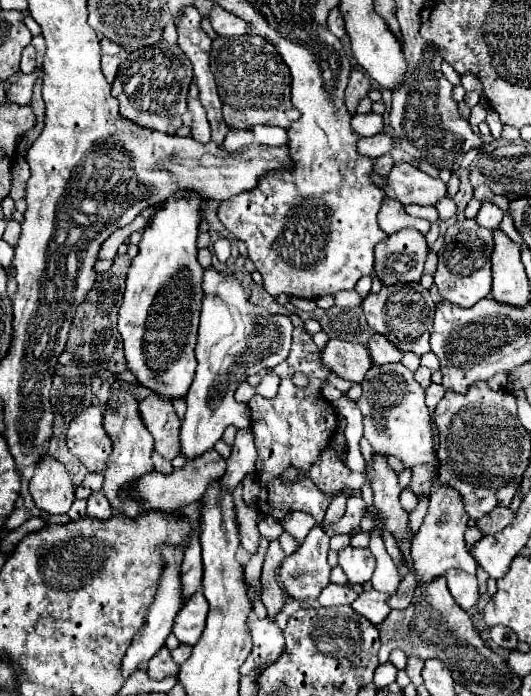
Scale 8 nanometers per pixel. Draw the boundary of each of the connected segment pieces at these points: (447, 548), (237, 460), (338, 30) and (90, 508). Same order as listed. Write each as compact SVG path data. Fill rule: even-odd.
M435 468L435 474L431 478L431 494L427 496L427 504L429 504L429 510L427 510L427 516L419 528L419 534L415 536L413 540L413 548L411 548L411 556L415 560L415 572L409 572L397 592L393 596L389 596L389 606L391 608L407 608L409 602L411 602L411 596L417 588L417 582L423 580L423 582L429 582L437 576L443 576L449 568L461 568L469 574L477 574L477 562L473 560L473 556L469 554L467 550L467 544L465 544L465 530L467 530L467 522L469 522L469 516L465 512L465 504L463 504L463 498L459 496L459 492L455 492L451 486L443 484L441 478L439 478L439 470ZM473 560L473 562L469 562Z
M238 430L233 442L233 452L227 458L227 470L221 478L223 488L233 490L245 478L247 472L255 470L255 460L257 460L257 448L251 430Z
M333 8L333 10L329 12L327 28L329 28L329 32L335 34L337 38L343 38L343 36L345 36L345 24L343 24L343 16L339 14L339 8Z
M97 492L95 496L91 496L91 500L87 500L87 516L99 518L99 520L107 520L107 518L113 516L111 504L109 504L109 500L103 496L103 492Z

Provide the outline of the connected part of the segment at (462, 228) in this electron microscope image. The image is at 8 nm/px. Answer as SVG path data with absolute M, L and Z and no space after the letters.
M457 220L447 228L445 244L439 250L439 264L435 270L435 286L443 300L457 306L471 308L481 298L491 294L491 252L493 236L491 230L477 226L475 220Z

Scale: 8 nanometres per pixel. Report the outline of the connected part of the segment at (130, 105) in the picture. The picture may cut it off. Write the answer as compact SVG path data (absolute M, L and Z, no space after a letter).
M159 42L131 52L121 64L113 82L113 96L119 100L119 112L135 124L175 134L181 126L181 116L187 110L187 92L193 76L191 62L173 44Z

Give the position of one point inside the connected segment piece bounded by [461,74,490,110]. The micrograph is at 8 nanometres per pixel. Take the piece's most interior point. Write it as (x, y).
(471, 83)

